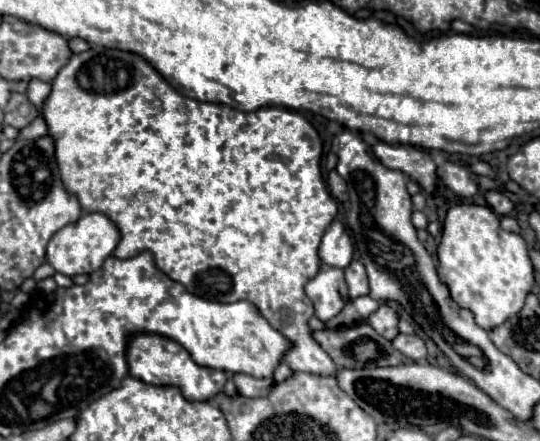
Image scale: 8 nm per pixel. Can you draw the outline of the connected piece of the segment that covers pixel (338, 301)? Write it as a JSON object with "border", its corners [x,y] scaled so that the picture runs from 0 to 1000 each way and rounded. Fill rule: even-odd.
{"border":[[[594,605],[591,619],[565,646],[569,673],[583,692],[583,719],[609,728],[631,710],[646,683],[646,651],[639,642],[639,619],[628,605]]]}

